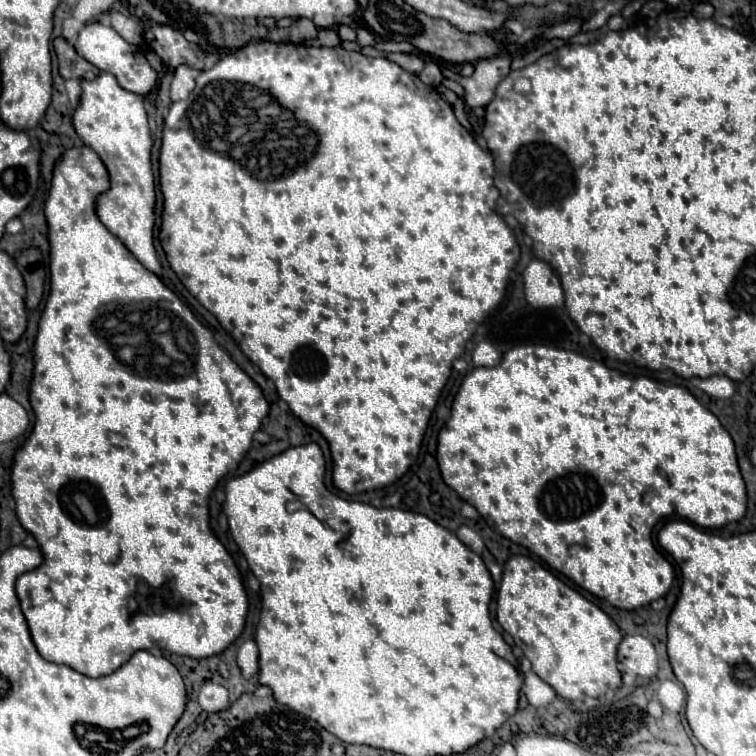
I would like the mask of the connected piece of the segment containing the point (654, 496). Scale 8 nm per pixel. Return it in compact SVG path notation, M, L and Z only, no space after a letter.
M542 344L514 346L512 350L504 354L498 366L474 368L470 374L466 374L452 402L450 418L446 426L440 430L436 460L438 460L444 482L450 488L454 488L460 494L460 498L470 502L482 514L482 518L490 526L494 526L502 536L528 548L530 552L540 556L546 564L550 564L554 570L562 572L572 582L576 582L580 588L588 590L590 594L598 598L606 598L610 604L622 610L634 610L634 608L646 606L662 598L672 586L674 568L654 548L654 542L652 542L652 528L660 518L676 514L680 518L686 518L698 524L700 528L722 528L728 522L740 520L746 512L746 486L738 470L734 442L730 434L722 428L720 420L710 410L706 410L690 394L690 390L676 384L666 384L646 378L646 376L635 378L624 376L616 370L610 370L602 362L596 362L582 354L562 350L562 348L542 346Z

